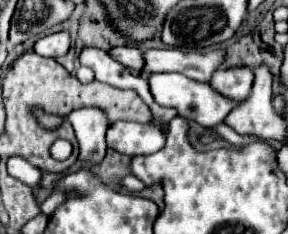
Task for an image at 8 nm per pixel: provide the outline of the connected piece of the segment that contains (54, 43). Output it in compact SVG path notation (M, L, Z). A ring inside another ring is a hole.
M56 32L56 34L44 36L34 44L34 52L40 56L46 56L46 58L64 56L68 52L68 48L70 48L70 36L66 32Z

